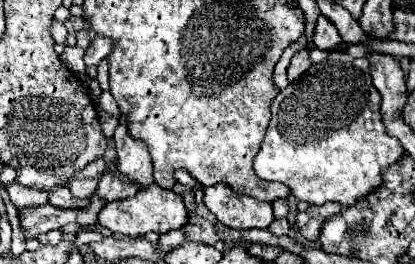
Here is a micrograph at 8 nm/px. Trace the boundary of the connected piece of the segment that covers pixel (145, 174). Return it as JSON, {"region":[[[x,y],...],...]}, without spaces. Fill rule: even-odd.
{"region":[[[120,114],[118,128],[114,132],[116,152],[118,152],[118,170],[126,174],[130,180],[138,182],[140,186],[152,184],[152,160],[144,140],[132,138],[128,132],[128,118]]]}

